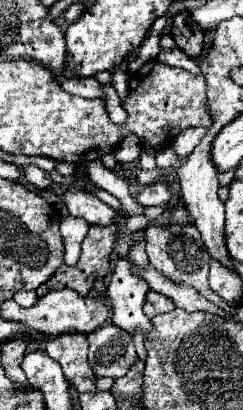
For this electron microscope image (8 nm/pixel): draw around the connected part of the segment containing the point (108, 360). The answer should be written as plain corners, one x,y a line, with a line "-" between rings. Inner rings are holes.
115,325
95,329
89,339
89,363
97,377
123,377
137,361
135,343
131,335
119,331

